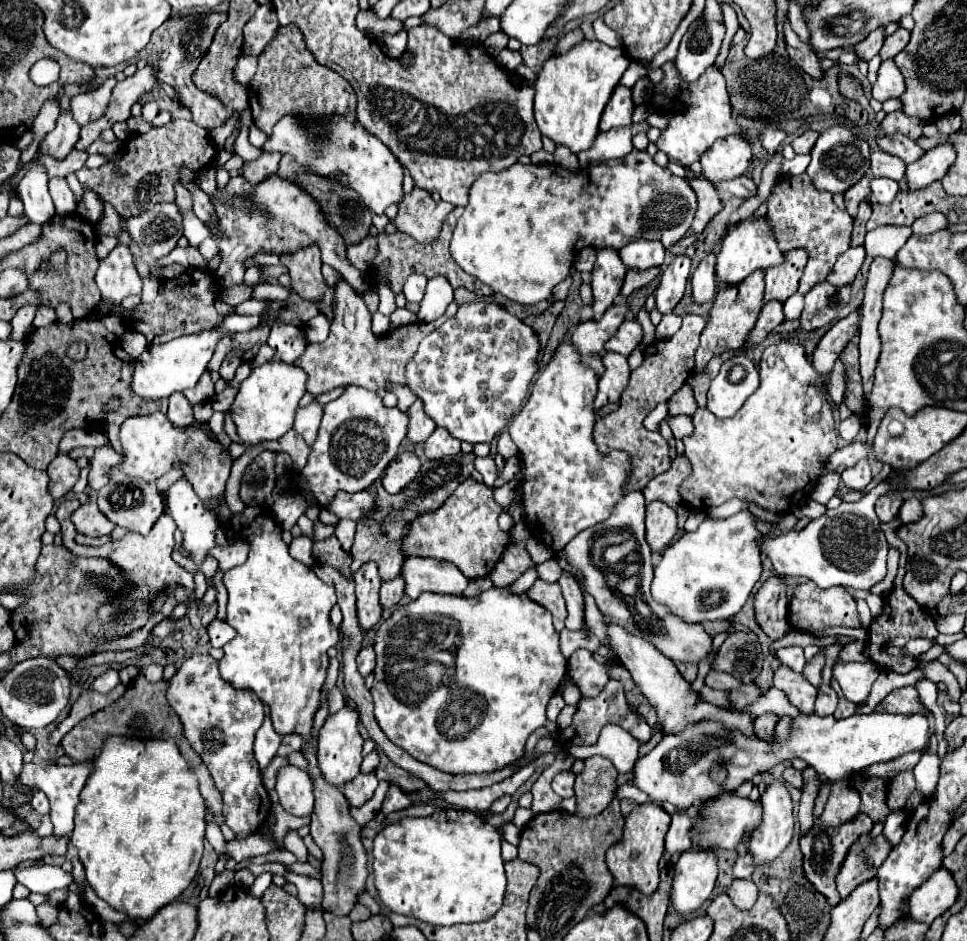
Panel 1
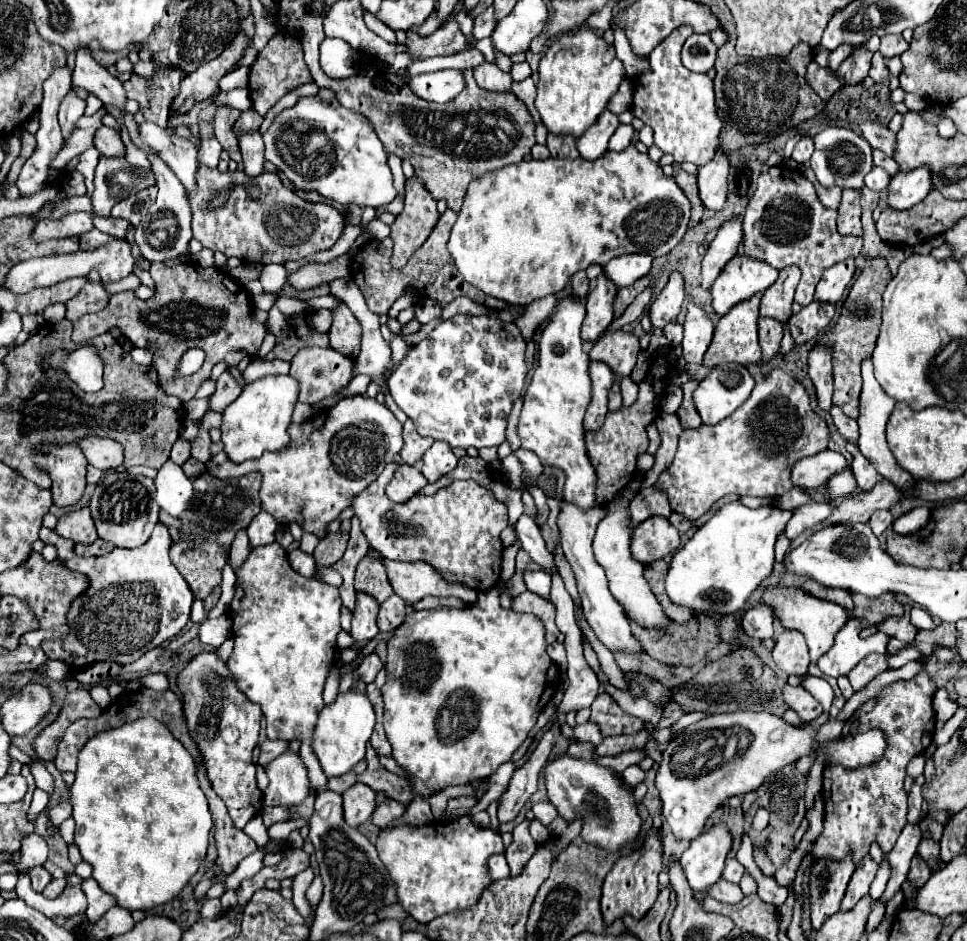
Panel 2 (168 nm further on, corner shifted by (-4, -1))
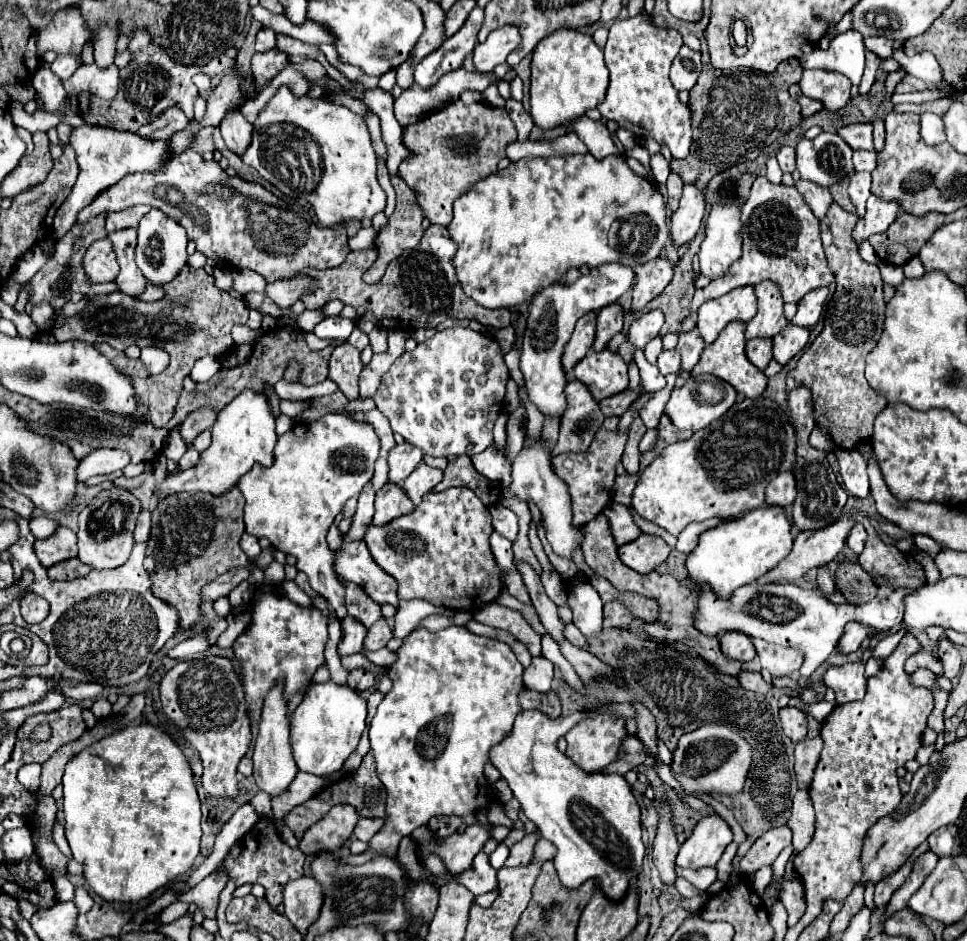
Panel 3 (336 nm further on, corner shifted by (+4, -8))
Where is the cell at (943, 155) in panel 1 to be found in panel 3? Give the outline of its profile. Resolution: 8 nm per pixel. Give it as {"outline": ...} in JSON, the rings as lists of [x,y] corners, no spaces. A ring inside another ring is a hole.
{"outline":[[[871,196],[867,200],[867,214],[857,220],[851,238],[859,246],[863,240],[869,240],[873,234],[881,234],[889,228],[889,224],[897,218],[899,208],[897,204],[885,204],[885,200],[877,200]]]}

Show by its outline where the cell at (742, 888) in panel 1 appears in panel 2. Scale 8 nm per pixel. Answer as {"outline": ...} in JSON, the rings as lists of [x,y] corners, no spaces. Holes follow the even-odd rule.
{"outline":[[[721,879],[717,885],[713,885],[713,889],[709,891],[709,895],[715,897],[715,899],[719,899],[719,901],[725,901],[725,903],[739,903],[745,897],[739,885],[733,885],[733,883],[725,881],[725,879]]]}

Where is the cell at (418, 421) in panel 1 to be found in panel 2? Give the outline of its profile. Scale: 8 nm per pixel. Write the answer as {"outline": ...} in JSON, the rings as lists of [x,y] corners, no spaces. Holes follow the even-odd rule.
{"outline":[[[407,419],[407,423],[403,425],[403,441],[405,441],[405,445],[399,455],[401,455],[403,463],[407,463],[407,465],[415,465],[423,457],[423,453],[433,445],[431,437],[421,437],[417,433],[413,419]]]}

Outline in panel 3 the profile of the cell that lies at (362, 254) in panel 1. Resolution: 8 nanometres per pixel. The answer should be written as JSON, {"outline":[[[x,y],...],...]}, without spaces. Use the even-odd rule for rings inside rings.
{"outline":[[[215,266],[215,268],[213,268],[213,280],[215,280],[215,286],[217,286],[217,288],[227,290],[227,286],[229,286],[229,290],[231,290],[231,274],[229,274],[227,270]]]}

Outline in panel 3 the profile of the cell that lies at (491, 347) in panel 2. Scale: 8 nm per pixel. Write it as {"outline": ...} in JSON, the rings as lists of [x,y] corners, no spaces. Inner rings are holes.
{"outline":[[[453,326],[437,332],[433,338],[417,344],[415,350],[405,352],[381,378],[373,400],[377,408],[391,422],[393,432],[401,434],[405,442],[423,450],[429,456],[473,456],[493,444],[493,424],[497,414],[503,410],[505,384],[509,380],[503,354],[493,338],[483,336],[475,330]]]}

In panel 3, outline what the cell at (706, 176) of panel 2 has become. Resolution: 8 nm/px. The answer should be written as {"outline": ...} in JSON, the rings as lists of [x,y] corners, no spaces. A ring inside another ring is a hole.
{"outline":[[[687,184],[683,188],[683,196],[679,200],[679,208],[671,214],[669,222],[669,236],[673,240],[673,246],[679,248],[687,242],[691,242],[701,226],[701,218],[705,214],[705,198],[703,192]]]}

